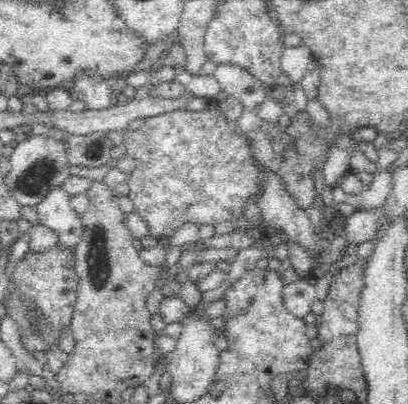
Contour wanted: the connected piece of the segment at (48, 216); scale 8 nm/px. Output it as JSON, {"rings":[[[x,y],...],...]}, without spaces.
{"rings":[[[51,190],[39,204],[37,204],[37,216],[39,224],[53,230],[57,236],[57,250],[63,250],[69,256],[69,268],[75,272],[75,250],[77,244],[83,240],[83,224],[81,216],[75,214],[71,206],[71,196],[63,190]]]}

